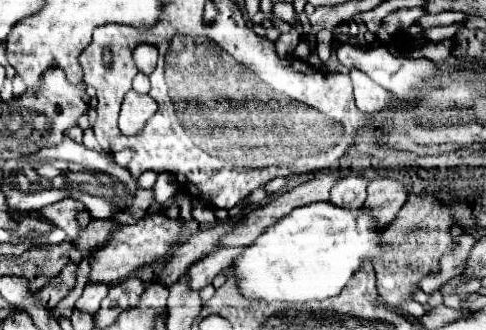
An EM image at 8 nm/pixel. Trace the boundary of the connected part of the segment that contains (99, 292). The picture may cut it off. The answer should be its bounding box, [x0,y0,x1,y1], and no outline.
[76,285,108,313]

